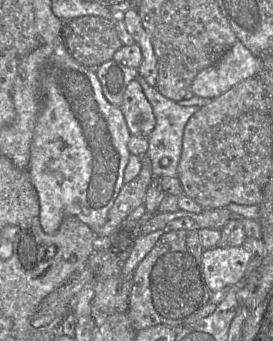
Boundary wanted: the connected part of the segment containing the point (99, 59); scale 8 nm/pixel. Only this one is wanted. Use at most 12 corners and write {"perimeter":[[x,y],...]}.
{"perimeter":[[114,18],[66,21],[70,55],[93,70],[122,47]]}

